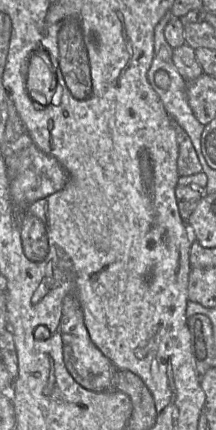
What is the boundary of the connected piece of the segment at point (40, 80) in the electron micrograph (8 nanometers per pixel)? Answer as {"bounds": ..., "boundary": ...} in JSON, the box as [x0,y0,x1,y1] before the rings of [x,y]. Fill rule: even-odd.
{"bounds":[27,52,56,105],"boundary":[[[44,52],[31,57],[27,92],[31,99],[41,105],[49,105],[56,88],[56,75],[49,57]]]}

